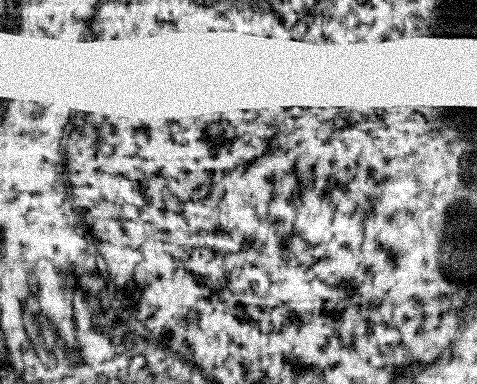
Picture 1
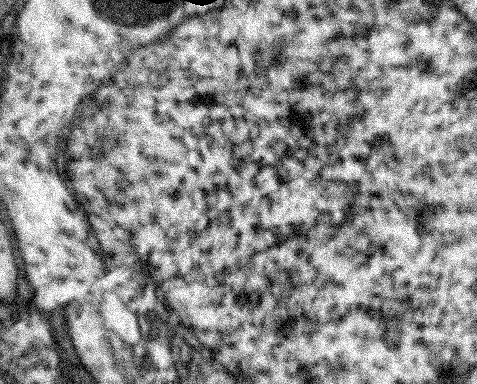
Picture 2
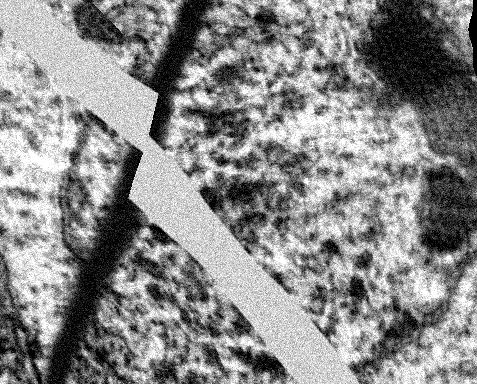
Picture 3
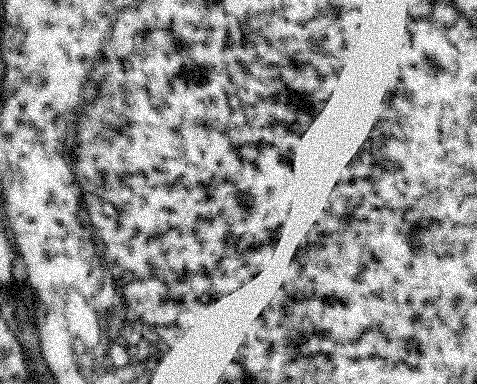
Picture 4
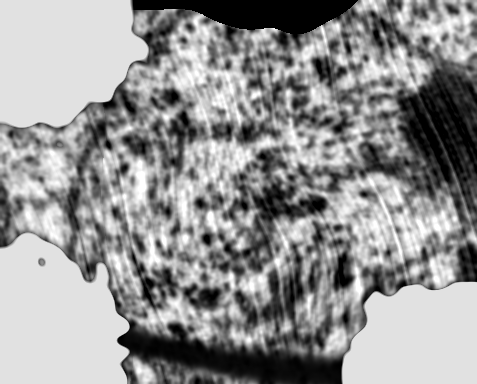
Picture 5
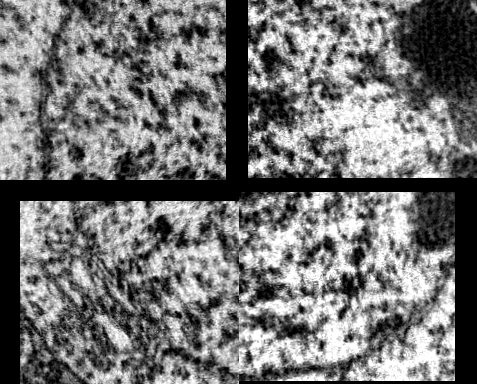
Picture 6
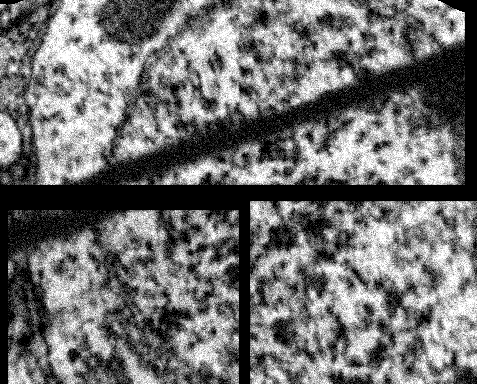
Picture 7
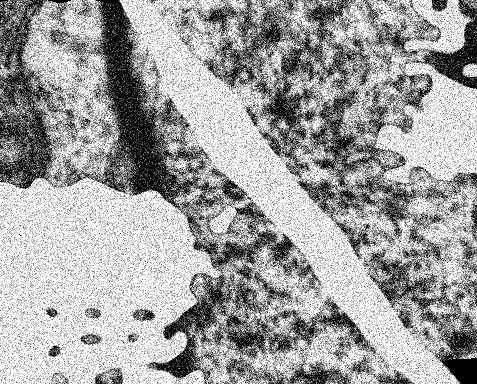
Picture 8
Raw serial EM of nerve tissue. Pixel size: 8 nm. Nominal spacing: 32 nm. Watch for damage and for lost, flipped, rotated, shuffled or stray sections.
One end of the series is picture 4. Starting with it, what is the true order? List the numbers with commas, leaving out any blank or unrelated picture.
4, 2, 8, 1, 7, 3, 6, 5

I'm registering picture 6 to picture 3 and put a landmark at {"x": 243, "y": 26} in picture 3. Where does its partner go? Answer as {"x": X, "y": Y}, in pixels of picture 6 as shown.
{"x": 283, "y": 7}

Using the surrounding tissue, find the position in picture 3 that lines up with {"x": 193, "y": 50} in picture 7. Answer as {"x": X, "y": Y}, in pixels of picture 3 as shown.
{"x": 162, "y": 6}

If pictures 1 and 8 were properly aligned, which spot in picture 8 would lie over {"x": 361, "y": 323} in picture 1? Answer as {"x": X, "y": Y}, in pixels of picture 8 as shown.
{"x": 412, "y": 301}

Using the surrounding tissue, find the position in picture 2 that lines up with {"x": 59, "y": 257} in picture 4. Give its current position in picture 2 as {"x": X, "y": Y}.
{"x": 67, "y": 282}

